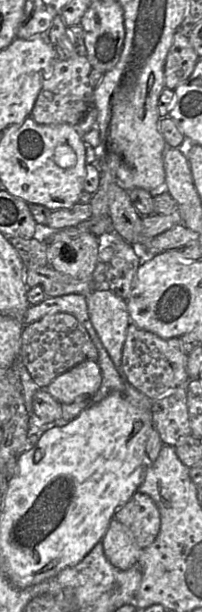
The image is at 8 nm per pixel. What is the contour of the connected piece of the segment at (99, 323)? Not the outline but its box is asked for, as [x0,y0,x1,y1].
[86,286,130,368]

